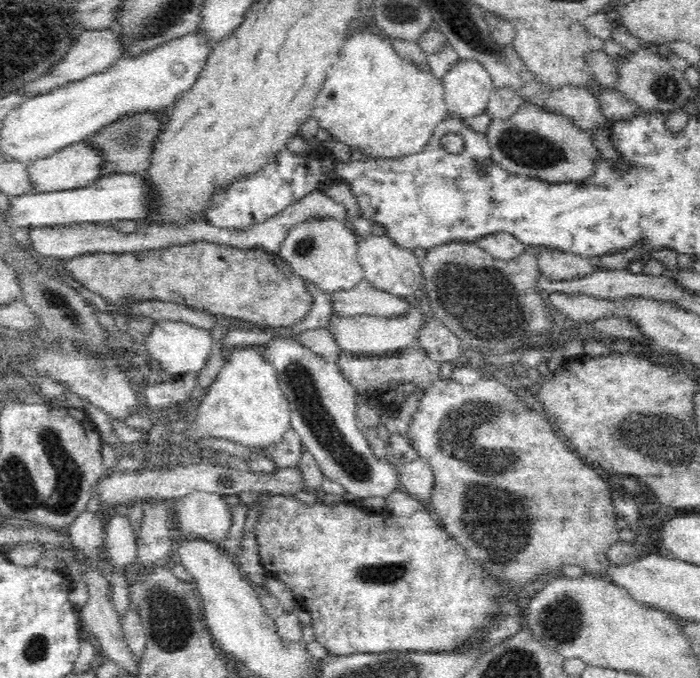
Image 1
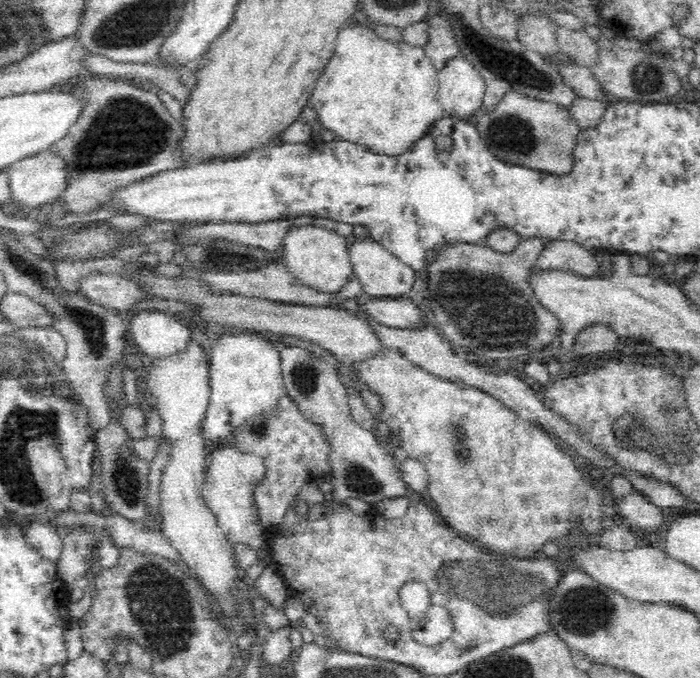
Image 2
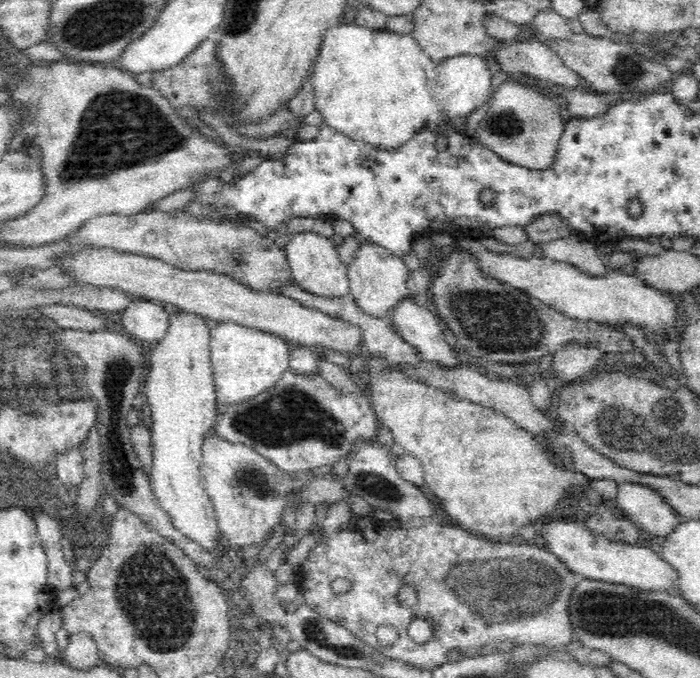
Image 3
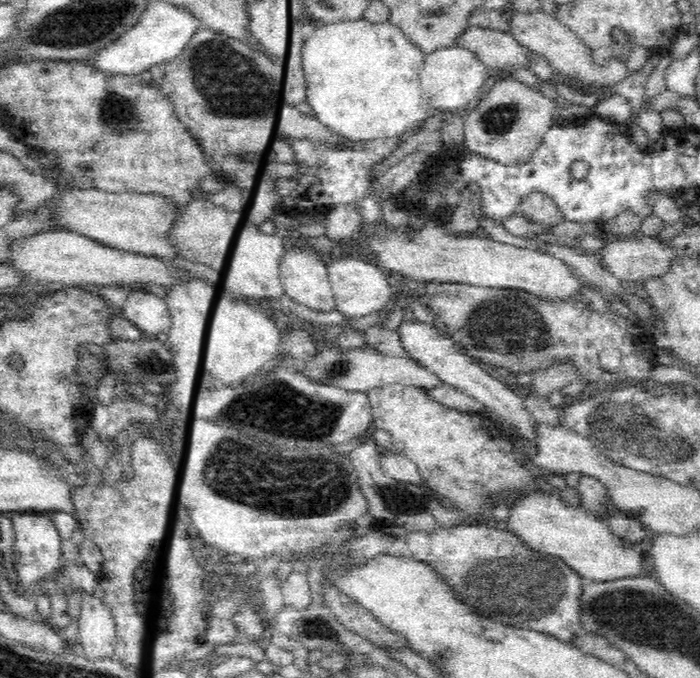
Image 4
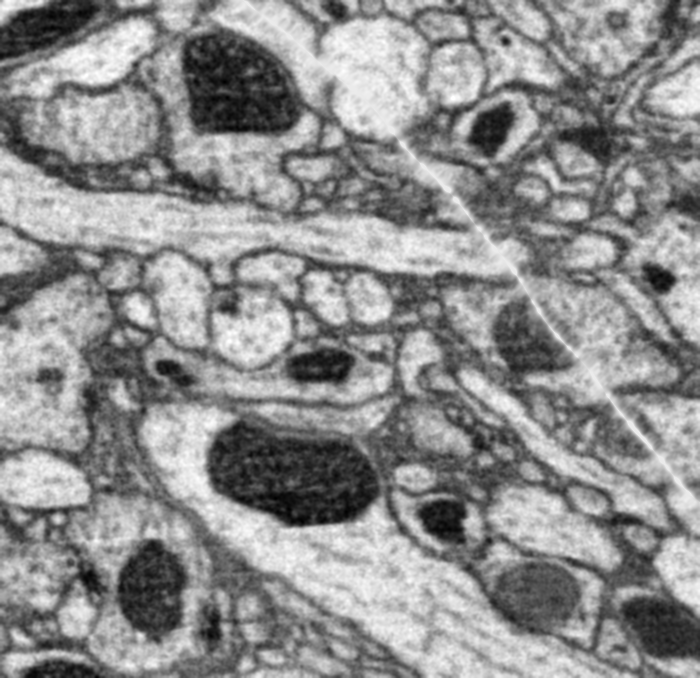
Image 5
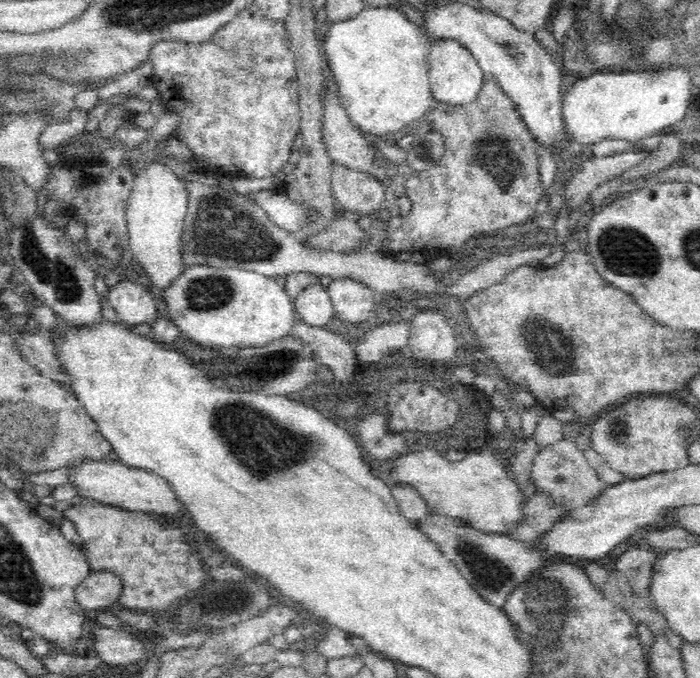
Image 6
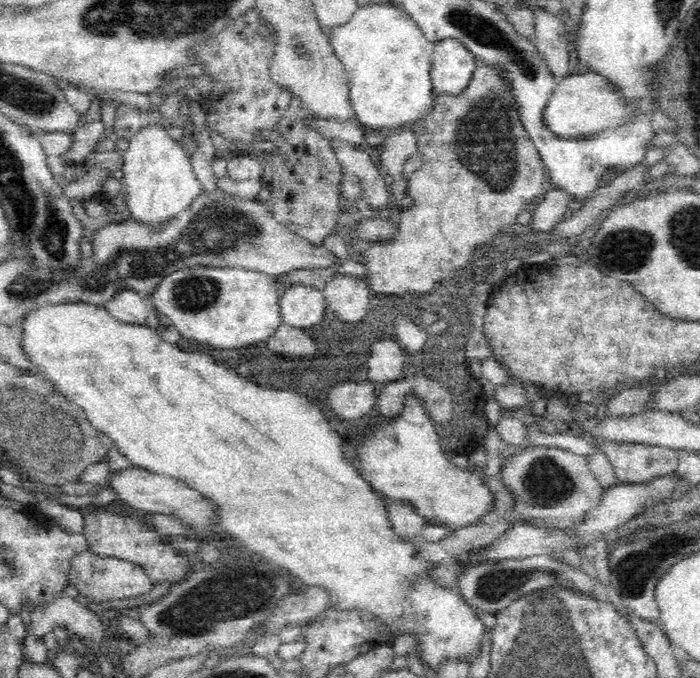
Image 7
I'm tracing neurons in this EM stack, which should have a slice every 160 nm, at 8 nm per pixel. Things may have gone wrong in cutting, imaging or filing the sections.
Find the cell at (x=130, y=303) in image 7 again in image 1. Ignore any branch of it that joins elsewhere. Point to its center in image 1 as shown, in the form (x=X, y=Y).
(x=178, y=347)

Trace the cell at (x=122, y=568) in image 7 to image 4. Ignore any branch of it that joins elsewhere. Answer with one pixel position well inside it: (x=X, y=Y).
(x=97, y=629)

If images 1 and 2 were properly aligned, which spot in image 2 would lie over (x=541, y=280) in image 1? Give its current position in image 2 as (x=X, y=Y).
(x=541, y=280)

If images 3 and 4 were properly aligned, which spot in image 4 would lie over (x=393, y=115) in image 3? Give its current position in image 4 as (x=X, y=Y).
(x=382, y=113)

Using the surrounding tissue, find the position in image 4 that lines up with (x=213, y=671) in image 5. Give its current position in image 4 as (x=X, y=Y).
(x=193, y=664)

